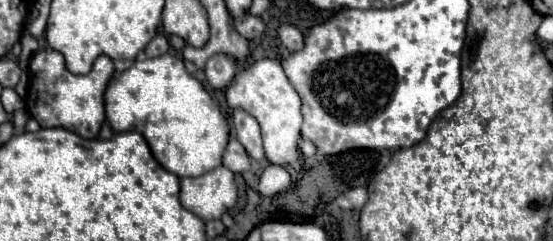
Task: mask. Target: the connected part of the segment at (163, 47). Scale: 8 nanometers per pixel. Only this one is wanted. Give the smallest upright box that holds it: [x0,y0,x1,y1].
[145,35,169,57]

